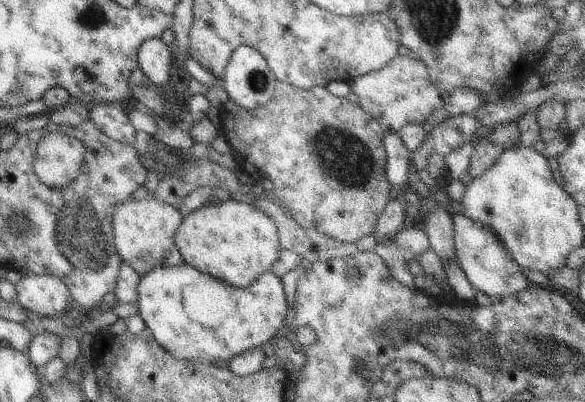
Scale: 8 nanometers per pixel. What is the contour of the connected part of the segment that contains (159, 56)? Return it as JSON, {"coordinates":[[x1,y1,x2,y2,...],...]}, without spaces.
{"coordinates":[[151,38,139,48,137,68,144,73,147,84,159,86,175,74,172,58,173,54,161,39]]}

